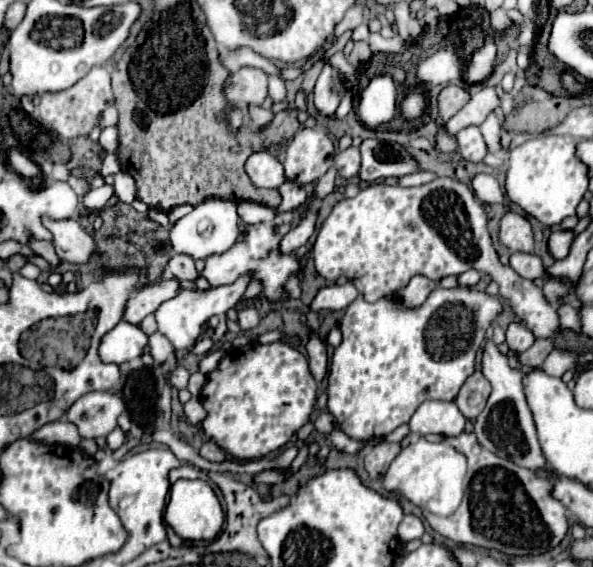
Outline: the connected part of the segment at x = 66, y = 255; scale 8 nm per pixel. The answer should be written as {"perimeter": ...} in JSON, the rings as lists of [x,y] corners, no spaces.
{"perimeter":[[[44,218],[44,226],[52,232],[56,254],[62,260],[70,264],[88,264],[92,254],[100,254],[96,250],[94,238],[88,232],[84,232],[84,228],[76,220],[54,222]]]}

